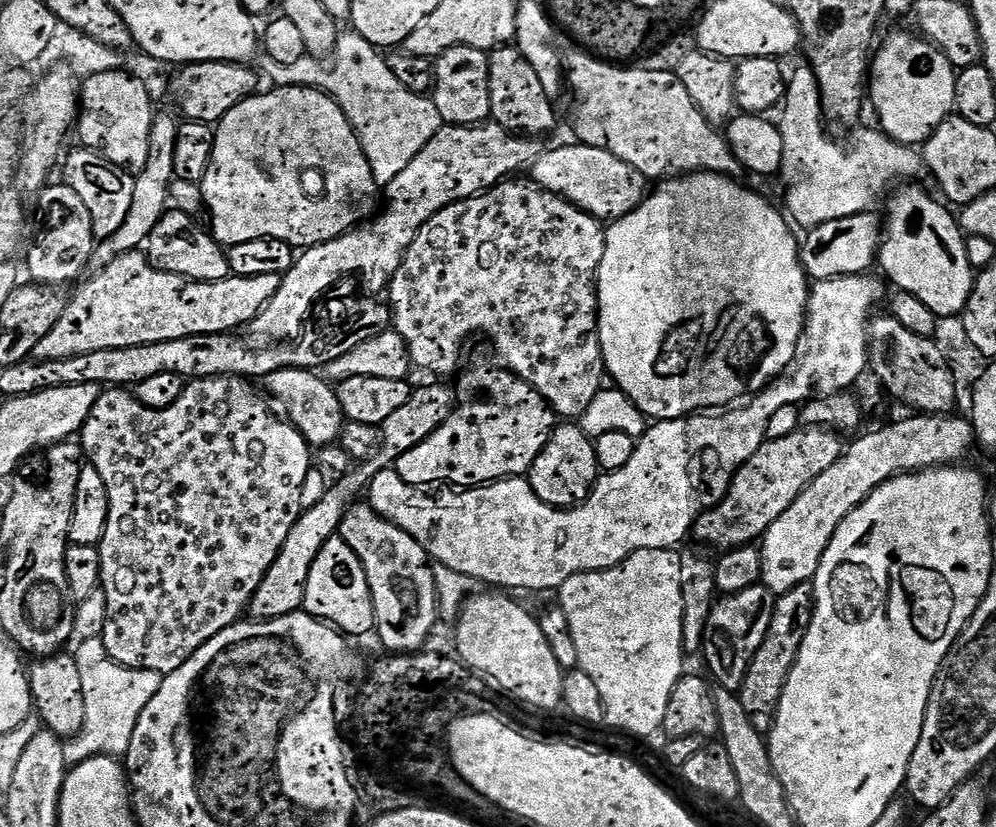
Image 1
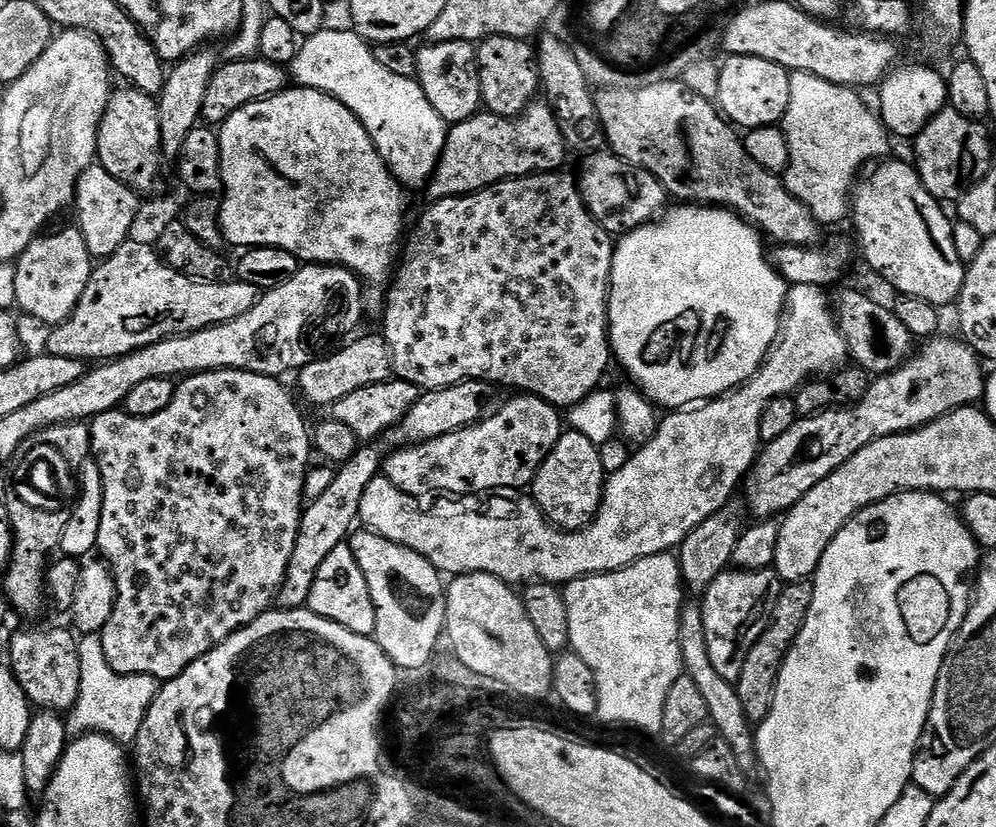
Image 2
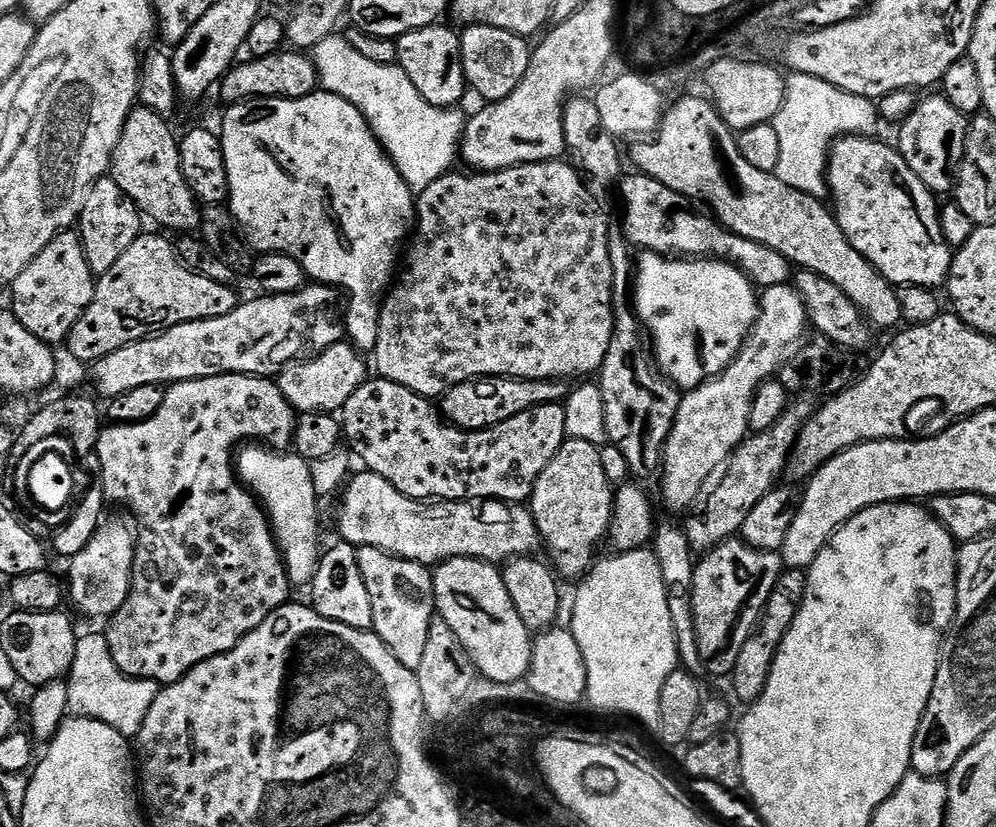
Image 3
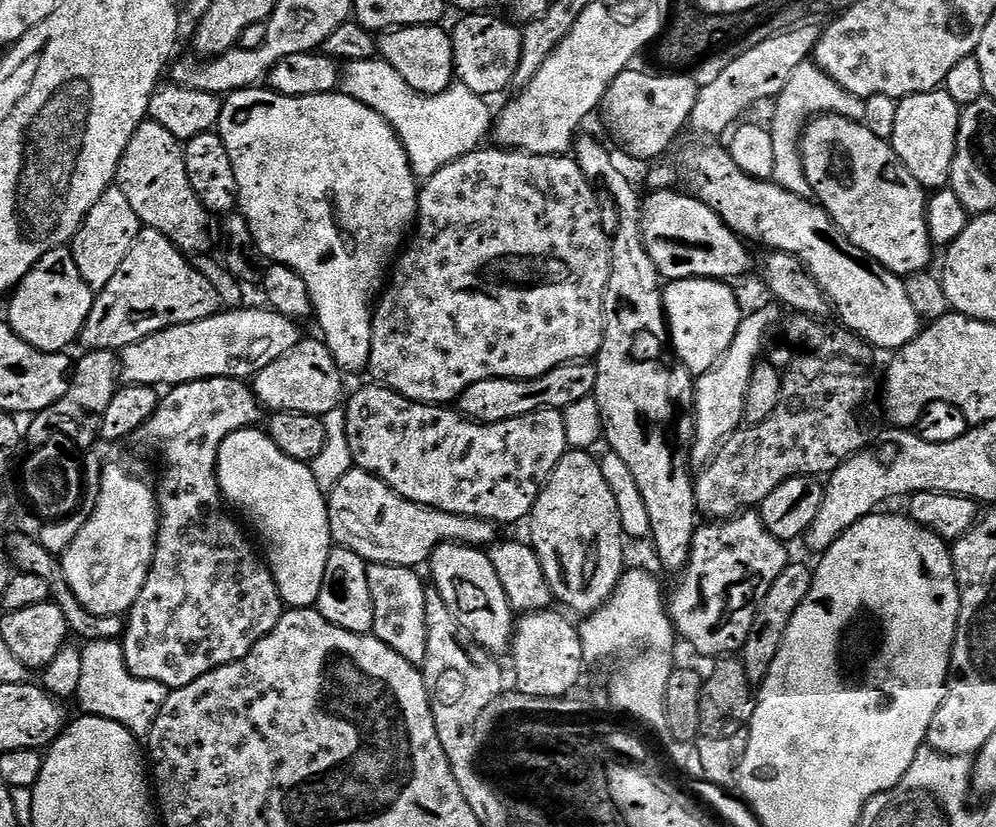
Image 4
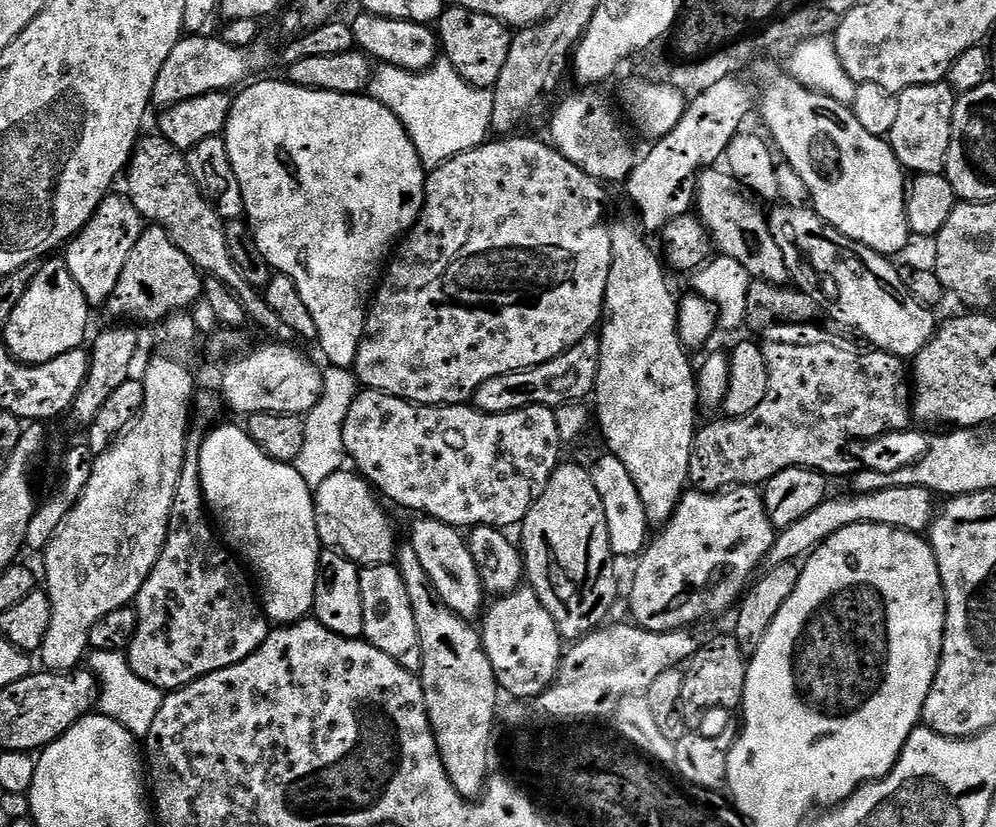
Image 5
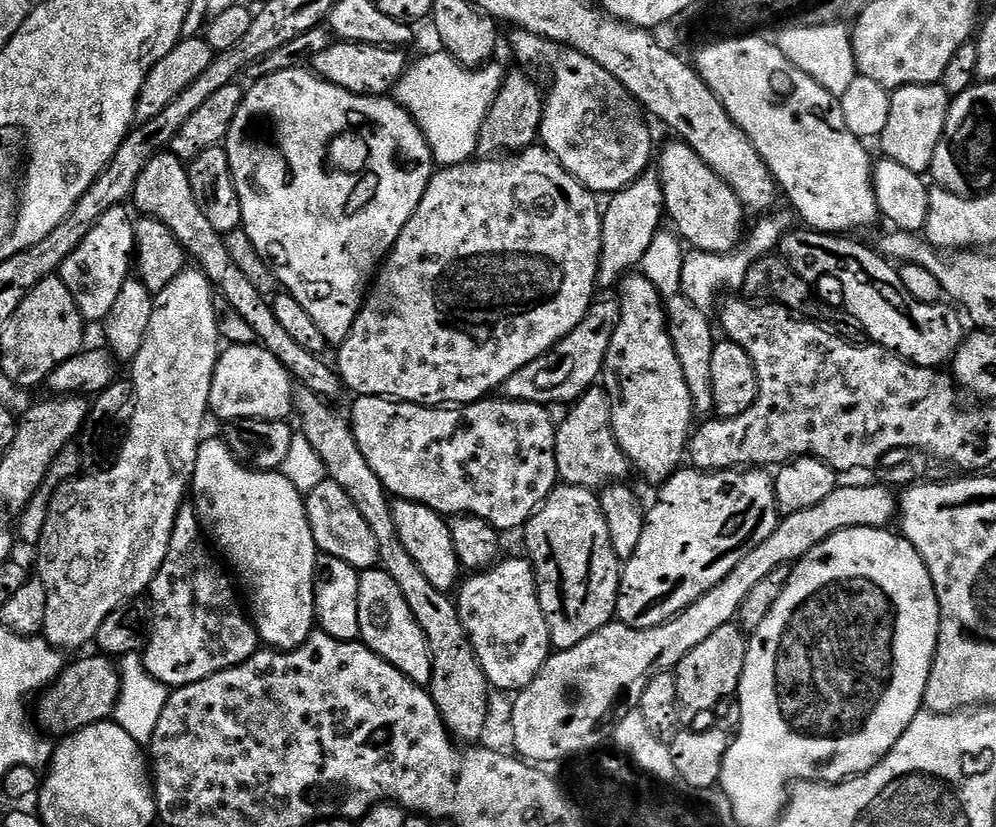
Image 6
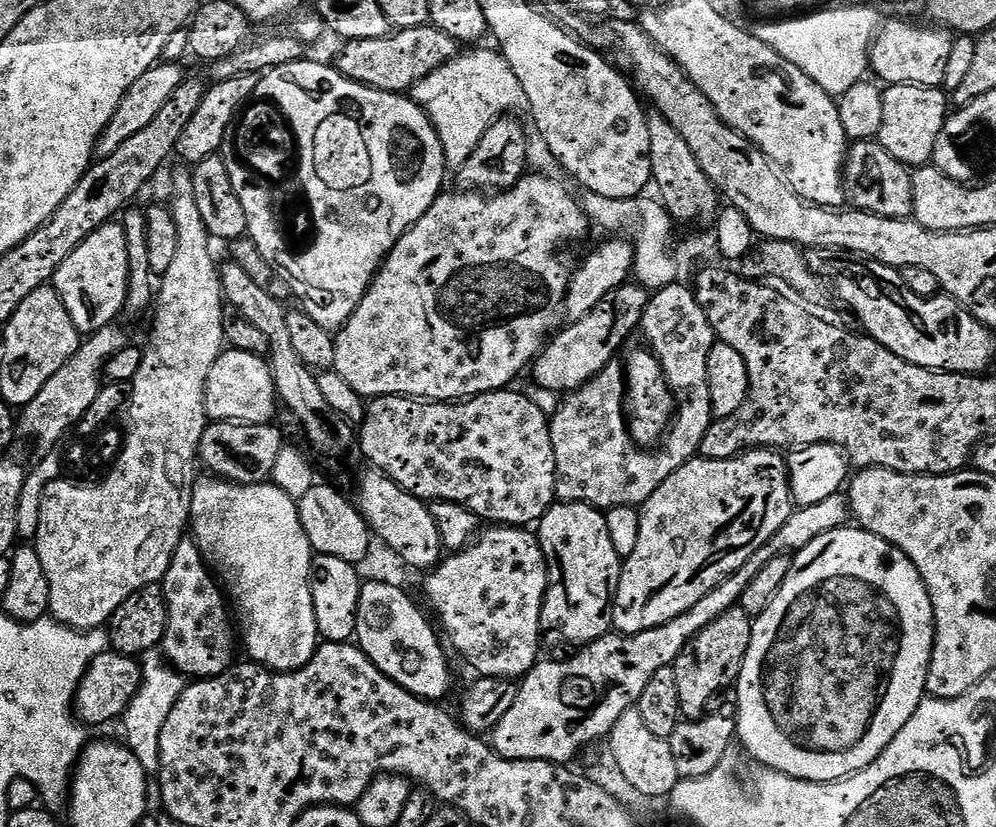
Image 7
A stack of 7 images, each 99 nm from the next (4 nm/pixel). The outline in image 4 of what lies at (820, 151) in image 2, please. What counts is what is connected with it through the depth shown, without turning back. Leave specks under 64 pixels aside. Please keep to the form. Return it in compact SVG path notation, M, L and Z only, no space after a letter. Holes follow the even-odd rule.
M814 62L798 66L794 74L786 82L786 86L775 97L776 109L772 112L770 131L774 138L774 174L772 180L782 190L790 190L790 194L812 196L812 187L804 173L804 163L800 157L800 137L809 120L814 116L831 114L845 116L847 120L863 121L864 103L861 97L850 94L834 82L834 78L826 75Z

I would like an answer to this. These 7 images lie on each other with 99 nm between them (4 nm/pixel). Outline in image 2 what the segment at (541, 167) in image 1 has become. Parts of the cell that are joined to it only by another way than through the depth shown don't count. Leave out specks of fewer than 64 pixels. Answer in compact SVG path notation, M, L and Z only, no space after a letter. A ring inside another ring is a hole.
M611 150L591 153L585 160L588 161L581 166L580 176L578 175L580 193L588 203L592 217L609 234L620 234L625 230L639 228L665 211L670 193L664 189L662 182L658 182L658 178L654 178L654 174L629 164Z

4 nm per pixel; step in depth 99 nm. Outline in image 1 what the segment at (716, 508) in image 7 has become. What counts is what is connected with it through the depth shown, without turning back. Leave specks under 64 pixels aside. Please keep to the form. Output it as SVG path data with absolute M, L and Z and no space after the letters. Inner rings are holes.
M759 583L741 592L721 595L717 599L704 631L702 657L704 656L709 670L712 671L711 679L719 687L728 692L739 693L750 670L750 662L754 662L754 654L758 654L762 638L766 638L766 630L770 630L770 618L774 618L776 597L777 593Z

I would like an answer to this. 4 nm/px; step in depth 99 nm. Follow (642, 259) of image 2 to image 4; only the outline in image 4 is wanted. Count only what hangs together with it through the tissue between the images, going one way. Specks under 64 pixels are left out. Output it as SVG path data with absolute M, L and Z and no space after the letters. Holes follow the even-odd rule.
M674 280L663 289L671 351L676 351L677 361L693 374L711 370L738 334L742 311L732 287L723 280Z

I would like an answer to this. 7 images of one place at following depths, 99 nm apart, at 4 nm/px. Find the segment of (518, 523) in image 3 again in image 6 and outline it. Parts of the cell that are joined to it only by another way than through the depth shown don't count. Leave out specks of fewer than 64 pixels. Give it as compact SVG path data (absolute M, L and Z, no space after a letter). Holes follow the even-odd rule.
M330 479L324 480L322 486L314 486L314 490L307 493L304 509L316 547L323 555L342 558L342 562L357 570L367 570L379 565L378 542L374 542L374 534L370 534L366 518L362 518L342 486Z

